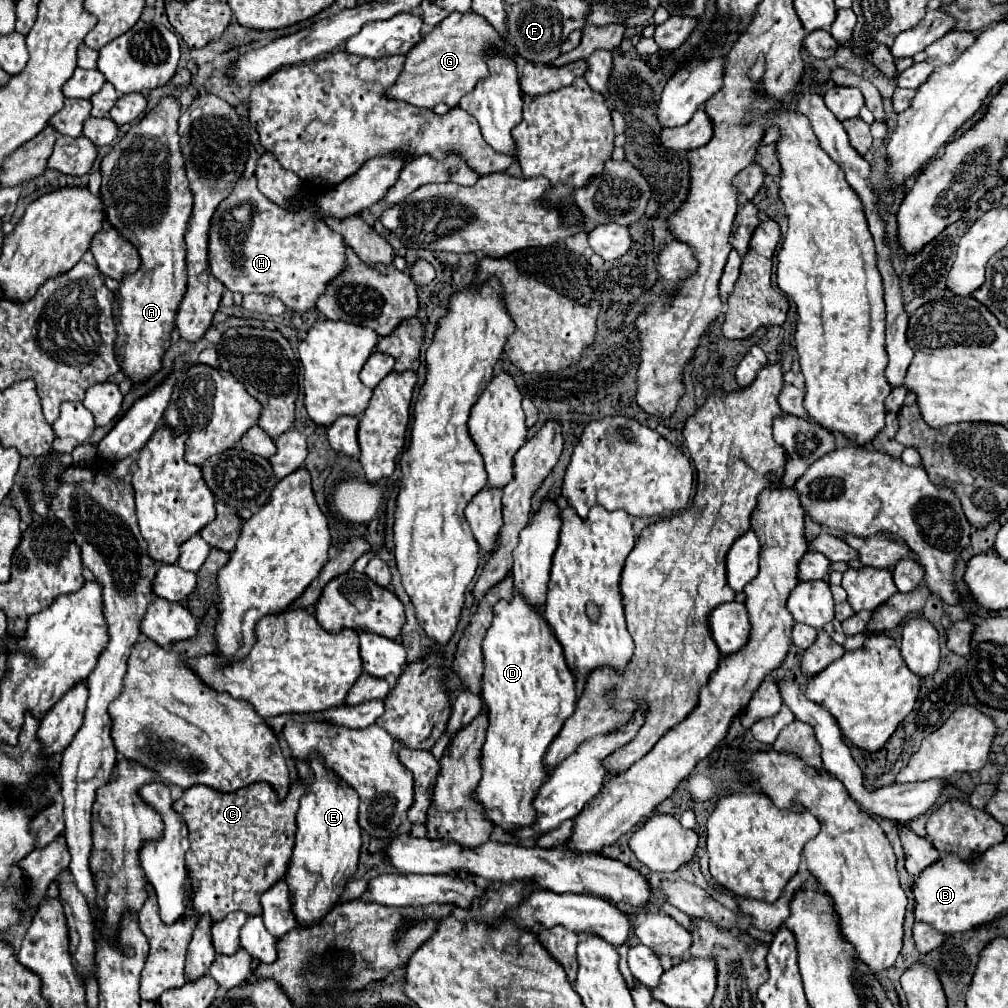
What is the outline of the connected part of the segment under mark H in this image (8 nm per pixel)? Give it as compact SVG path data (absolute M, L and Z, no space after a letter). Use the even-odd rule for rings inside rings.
M241 176L211 218L209 270L231 292L267 294L301 314L315 306L325 284L341 268L345 268L345 242L325 222L317 220L312 203L297 214L279 208L259 192L255 176ZM237 208L247 210L245 220L235 218Z

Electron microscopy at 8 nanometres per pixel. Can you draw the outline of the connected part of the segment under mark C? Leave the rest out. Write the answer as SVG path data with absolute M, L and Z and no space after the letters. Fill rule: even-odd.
M257 782L253 786L245 786L237 792L217 792L205 786L191 786L185 794L173 802L173 810L185 818L189 828L191 848L185 856L185 866L191 878L193 890L193 908L197 914L209 914L211 922L223 920L229 912L245 912L247 916L261 914L259 898L267 892L277 880L281 880L287 872L287 864L291 860L291 850L295 842L295 814L299 808L299 798L305 794L305 786L301 782L293 782L289 796L279 802L277 794L269 784Z

